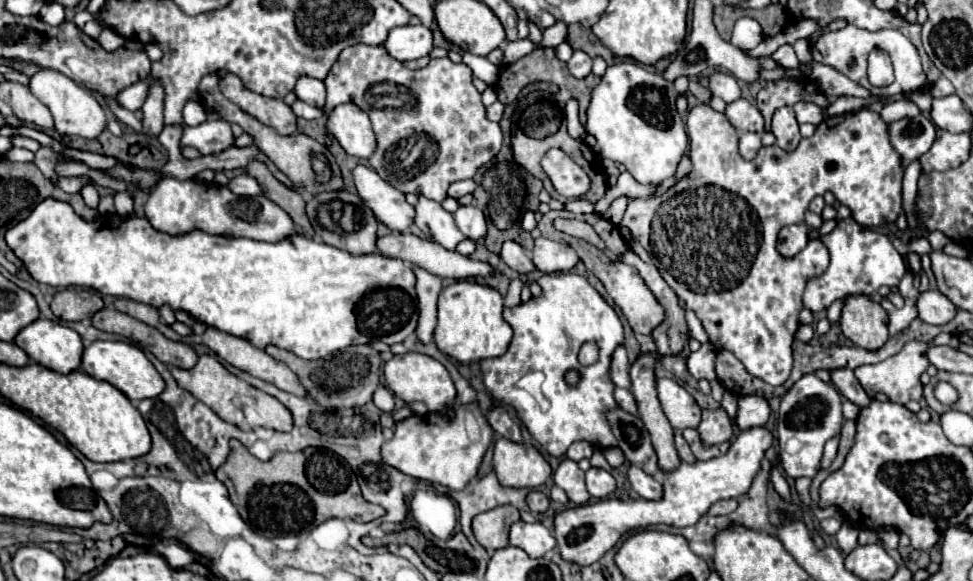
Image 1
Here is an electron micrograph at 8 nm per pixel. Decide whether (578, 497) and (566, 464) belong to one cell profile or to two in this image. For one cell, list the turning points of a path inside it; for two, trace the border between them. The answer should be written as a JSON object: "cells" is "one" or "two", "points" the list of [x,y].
{"cells":"one","points":[[577,480]]}

